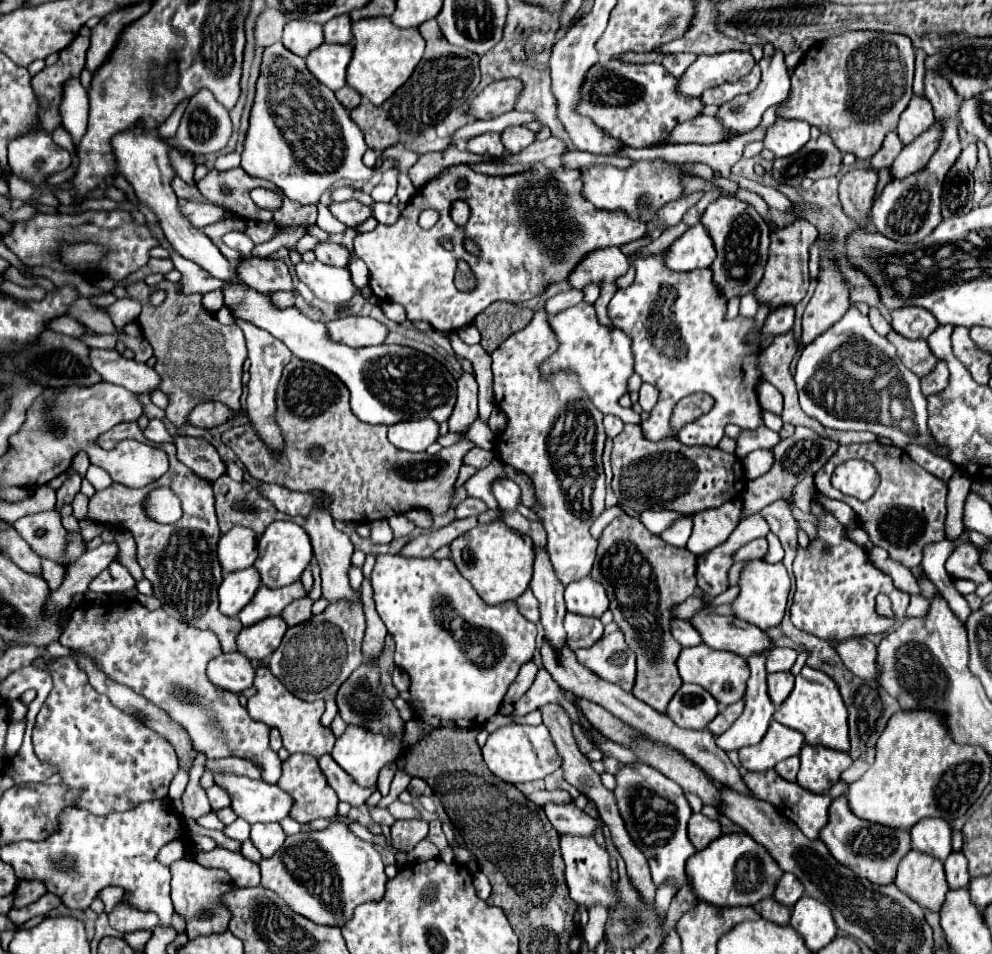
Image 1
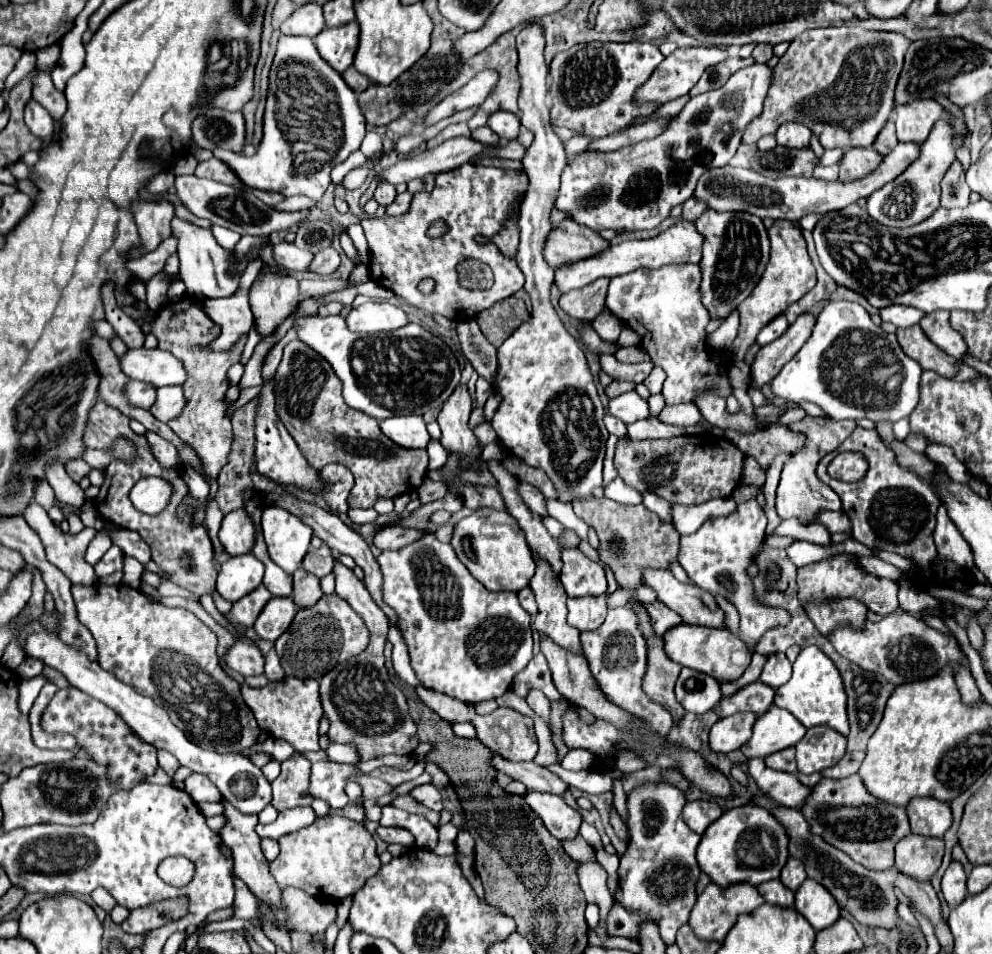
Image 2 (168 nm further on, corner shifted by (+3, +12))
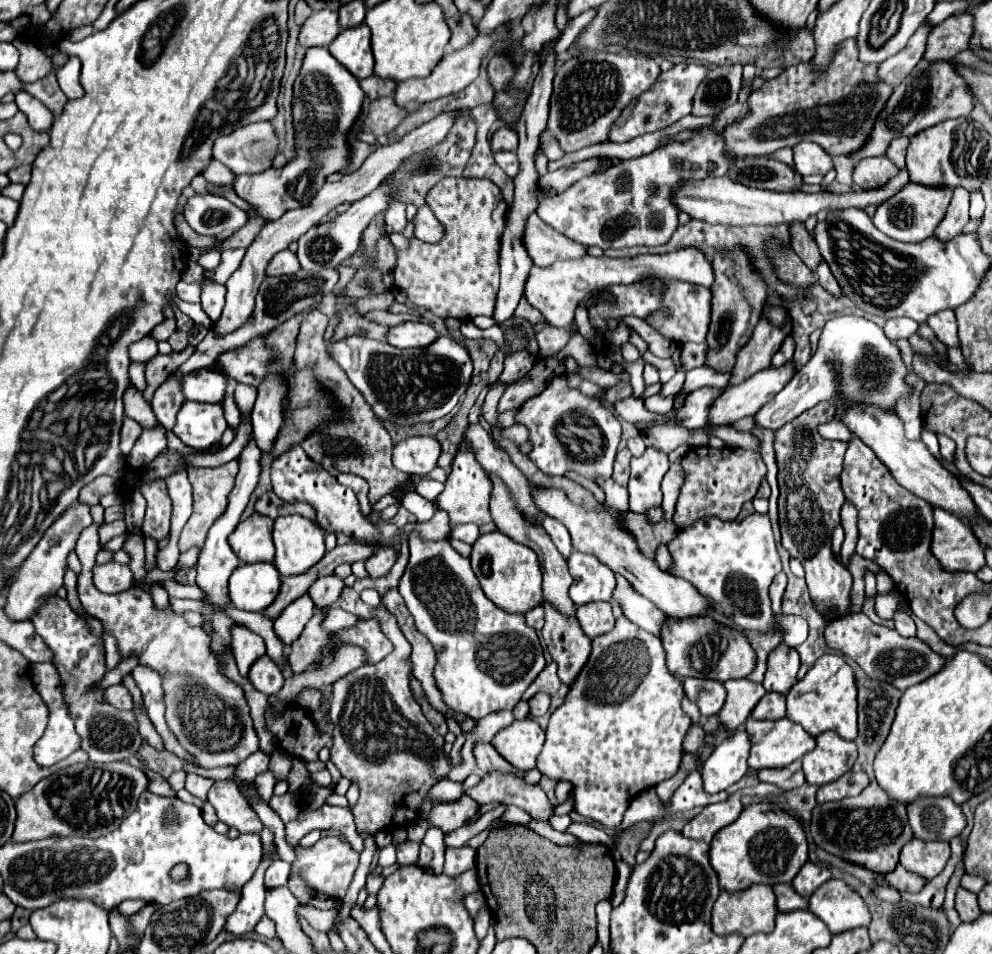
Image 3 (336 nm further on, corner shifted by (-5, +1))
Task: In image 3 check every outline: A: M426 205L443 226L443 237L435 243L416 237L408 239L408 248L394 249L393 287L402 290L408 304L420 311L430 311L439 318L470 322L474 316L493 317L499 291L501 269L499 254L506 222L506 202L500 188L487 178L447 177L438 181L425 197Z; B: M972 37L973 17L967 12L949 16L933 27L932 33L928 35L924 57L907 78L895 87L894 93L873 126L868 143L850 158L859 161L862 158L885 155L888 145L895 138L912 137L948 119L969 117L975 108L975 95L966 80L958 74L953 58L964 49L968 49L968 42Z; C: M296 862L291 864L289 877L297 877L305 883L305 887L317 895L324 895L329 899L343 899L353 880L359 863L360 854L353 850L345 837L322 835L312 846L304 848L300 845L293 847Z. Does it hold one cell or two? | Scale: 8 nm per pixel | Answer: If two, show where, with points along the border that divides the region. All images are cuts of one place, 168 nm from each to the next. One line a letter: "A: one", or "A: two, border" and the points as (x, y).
A: one
B: two, border (923, 57), (930, 61), (952, 61)
C: one

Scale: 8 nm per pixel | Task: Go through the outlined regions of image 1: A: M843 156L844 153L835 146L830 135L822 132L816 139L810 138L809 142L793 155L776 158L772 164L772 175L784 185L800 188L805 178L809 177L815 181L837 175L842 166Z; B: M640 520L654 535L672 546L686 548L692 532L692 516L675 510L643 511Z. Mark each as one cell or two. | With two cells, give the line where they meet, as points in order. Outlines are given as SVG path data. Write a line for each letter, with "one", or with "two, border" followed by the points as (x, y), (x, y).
A: one
B: two, border (691, 518), (688, 516), (679, 518), (660, 535)

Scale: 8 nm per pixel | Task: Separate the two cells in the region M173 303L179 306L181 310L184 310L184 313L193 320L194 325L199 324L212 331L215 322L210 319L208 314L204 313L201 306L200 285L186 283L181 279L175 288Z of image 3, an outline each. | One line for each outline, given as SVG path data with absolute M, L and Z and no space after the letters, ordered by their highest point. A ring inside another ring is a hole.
M182 279L178 282L174 296L178 297L183 302L192 304L201 303L201 288L200 285L195 283L186 283Z
M176 296L173 298L173 303L179 306L181 310L184 310L184 313L193 320L194 325L199 324L200 326L205 326L212 331L215 322L210 319L208 314L204 313L201 303L192 304L189 302L183 302L183 300L179 300Z

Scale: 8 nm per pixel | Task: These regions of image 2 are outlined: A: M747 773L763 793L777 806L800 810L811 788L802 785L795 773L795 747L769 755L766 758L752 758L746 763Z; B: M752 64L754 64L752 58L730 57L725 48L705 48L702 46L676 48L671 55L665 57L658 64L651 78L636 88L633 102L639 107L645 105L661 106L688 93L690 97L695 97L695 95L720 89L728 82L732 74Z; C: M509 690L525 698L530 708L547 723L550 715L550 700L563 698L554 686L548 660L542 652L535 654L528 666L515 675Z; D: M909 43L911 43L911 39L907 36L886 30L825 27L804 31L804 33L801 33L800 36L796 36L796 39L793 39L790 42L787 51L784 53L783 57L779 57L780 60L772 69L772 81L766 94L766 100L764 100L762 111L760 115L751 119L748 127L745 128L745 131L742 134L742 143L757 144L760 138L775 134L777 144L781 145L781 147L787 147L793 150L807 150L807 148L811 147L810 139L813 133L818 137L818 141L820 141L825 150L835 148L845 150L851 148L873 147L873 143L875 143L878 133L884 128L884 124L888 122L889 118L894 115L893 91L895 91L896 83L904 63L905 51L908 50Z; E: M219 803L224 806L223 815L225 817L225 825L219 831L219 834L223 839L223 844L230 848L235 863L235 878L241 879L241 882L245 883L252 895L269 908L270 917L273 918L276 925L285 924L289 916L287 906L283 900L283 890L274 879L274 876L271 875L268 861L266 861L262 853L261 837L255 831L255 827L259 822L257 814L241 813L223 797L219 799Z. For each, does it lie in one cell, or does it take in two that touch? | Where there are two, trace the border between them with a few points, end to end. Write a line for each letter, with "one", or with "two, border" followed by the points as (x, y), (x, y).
A: two, border (764, 758), (763, 762), (770, 768), (794, 774)
B: two, border (728, 55), (723, 60), (710, 65), (700, 75), (689, 92)
C: two, border (525, 698), (535, 688), (549, 700)
D: two, border (812, 132), (804, 124), (790, 121), (781, 125), (776, 130), (776, 133)
E: one

